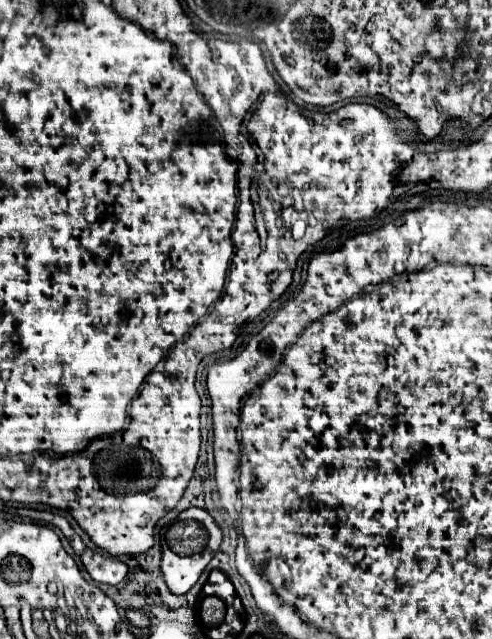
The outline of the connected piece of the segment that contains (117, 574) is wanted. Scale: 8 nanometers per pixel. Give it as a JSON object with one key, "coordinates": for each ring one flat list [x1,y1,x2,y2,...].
{"coordinates":[[74,535,70,539,76,555,82,559,82,565,86,567,86,571,90,573,90,577,96,581,96,583,120,583,128,571,128,567,110,557,110,555,100,555,100,553,94,553,92,549,88,549,84,545,84,541,80,539,80,535]]}

